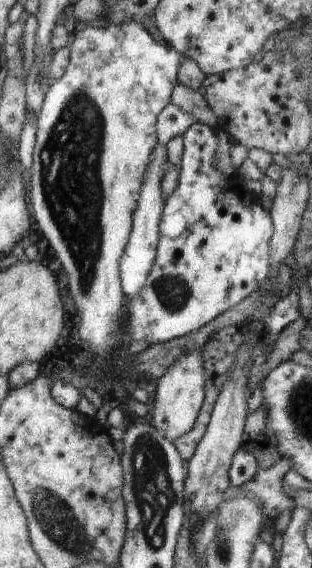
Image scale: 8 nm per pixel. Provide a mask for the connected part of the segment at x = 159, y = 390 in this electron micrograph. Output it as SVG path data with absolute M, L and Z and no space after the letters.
M188 352L182 358L178 358L157 382L153 426L173 443L174 440L178 440L180 436L184 436L192 430L192 426L196 424L196 418L200 414L204 397L202 356L200 356L200 352Z

